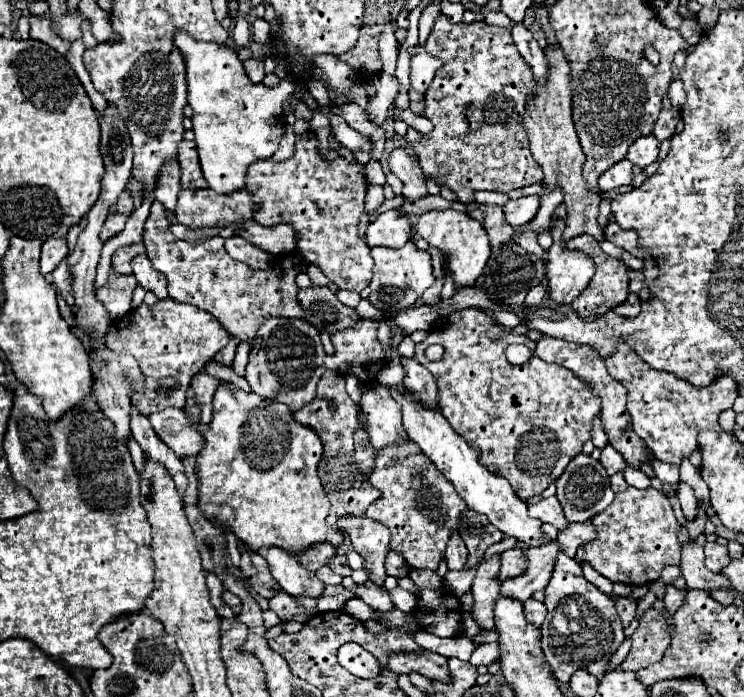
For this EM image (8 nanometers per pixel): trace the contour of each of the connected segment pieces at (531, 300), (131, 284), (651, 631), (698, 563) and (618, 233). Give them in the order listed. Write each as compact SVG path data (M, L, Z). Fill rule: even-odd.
M536 285L536 287L532 287L530 291L528 291L528 295L526 295L526 305L528 307L538 307L542 301L544 301L544 297L546 297L546 287L544 285Z
M110 273L106 285L96 291L96 297L108 309L112 319L120 319L120 317L128 315L132 309L132 293L134 293L136 285L138 285L136 277L132 277L132 275Z
M648 609L640 617L638 629L632 633L632 649L620 669L638 671L660 661L668 647L668 633L664 627L664 617L656 609Z
M680 531L680 543L682 543L682 573L688 583L688 589L702 589L702 591L712 591L712 589L728 589L728 577L722 573L712 573L704 565L704 551L702 547L696 547L690 543L688 531Z
M608 223L606 229L604 229L604 233L606 233L606 239L608 241L612 241L614 245L618 245L624 251L632 253L634 257L638 257L642 261L646 261L650 257L650 253L646 249L640 249L638 247L638 233L634 229L620 229L620 225Z

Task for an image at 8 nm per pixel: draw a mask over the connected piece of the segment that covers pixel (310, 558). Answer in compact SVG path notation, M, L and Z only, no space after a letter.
M328 541L320 543L320 545L314 545L312 549L306 549L306 553L296 553L294 555L302 565L306 565L308 569L316 571L324 565L330 565L332 559L336 557L336 547L328 545Z

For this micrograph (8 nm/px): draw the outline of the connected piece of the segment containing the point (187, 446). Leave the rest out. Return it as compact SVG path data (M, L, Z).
M164 409L156 411L150 417L150 423L156 435L178 455L198 455L202 449L202 435L196 427L186 423L186 417L180 409Z

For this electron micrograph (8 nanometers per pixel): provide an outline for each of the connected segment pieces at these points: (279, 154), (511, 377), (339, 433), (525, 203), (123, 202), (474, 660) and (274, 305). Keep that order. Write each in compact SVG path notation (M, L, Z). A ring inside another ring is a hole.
M288 125L286 131L284 131L284 137L282 137L282 141L280 141L280 147L278 147L278 151L272 155L272 159L274 159L276 163L286 161L286 159L290 159L290 157L294 155L294 149L296 149L296 135L294 135L292 127Z
M462 309L450 313L434 331L430 331L422 343L416 343L416 361L420 361L434 375L438 385L440 411L450 421L450 425L466 439L472 439L472 443L480 449L482 463L492 473L506 477L514 493L528 501L540 495L552 479L560 477L570 459L582 451L582 445L590 439L590 423L594 415L600 413L600 399L594 397L592 387L586 381L580 381L576 373L564 369L562 365L546 363L540 357L530 357L522 365L508 363L504 349L510 343L524 343L532 351L536 343L526 335L516 335L512 331L504 331L498 339L490 339L490 323L496 321L482 309ZM432 343L440 343L444 347L444 357L440 361L428 361L424 357L426 347Z
M336 371L324 373L318 381L316 397L304 405L304 409L294 413L294 419L302 425L310 425L324 443L324 457L318 465L318 475L324 485L324 491L330 499L330 521L344 515L364 517L368 505L380 497L380 493L368 485L368 475L374 465L376 449L368 441L368 433L358 421L358 409L344 389L344 377Z
M538 195L520 197L520 199L510 199L510 201L504 205L506 221L508 221L512 227L520 227L520 225L528 223L528 221L536 215L538 205L540 205Z
M122 191L120 197L118 197L118 203L116 203L116 213L124 213L124 215L130 215L134 209L132 205L132 199L130 199L130 193L128 191Z
M486 643L486 645L478 645L470 657L472 665L490 665L492 661L498 659L498 643Z
M160 201L152 203L150 217L144 227L144 247L154 269L168 279L168 297L212 313L238 341L248 339L252 343L260 323L268 317L304 315L296 301L298 285L294 283L294 275L306 269L304 259L286 255L282 263L270 267L268 271L254 271L226 253L222 237L212 237L212 241L196 241L196 245L174 239L170 221L166 219L166 209Z

